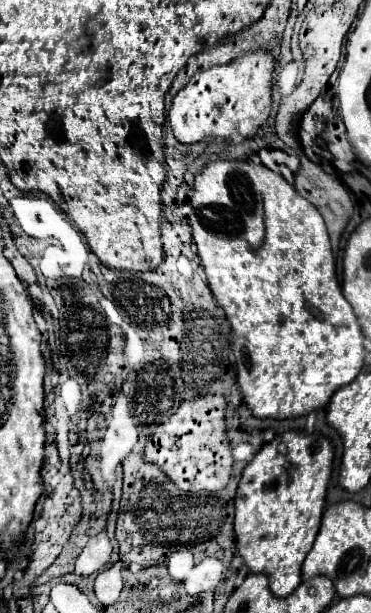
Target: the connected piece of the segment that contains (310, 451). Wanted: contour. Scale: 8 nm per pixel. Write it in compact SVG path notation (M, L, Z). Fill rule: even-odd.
M287 431L263 445L245 467L235 497L235 537L251 573L265 573L273 595L287 597L301 583L301 565L319 533L335 449L321 433Z

